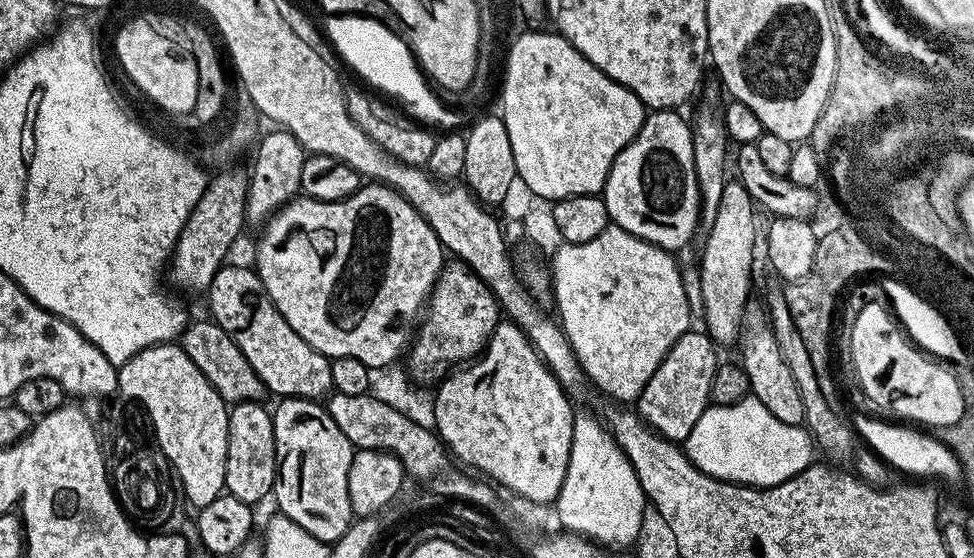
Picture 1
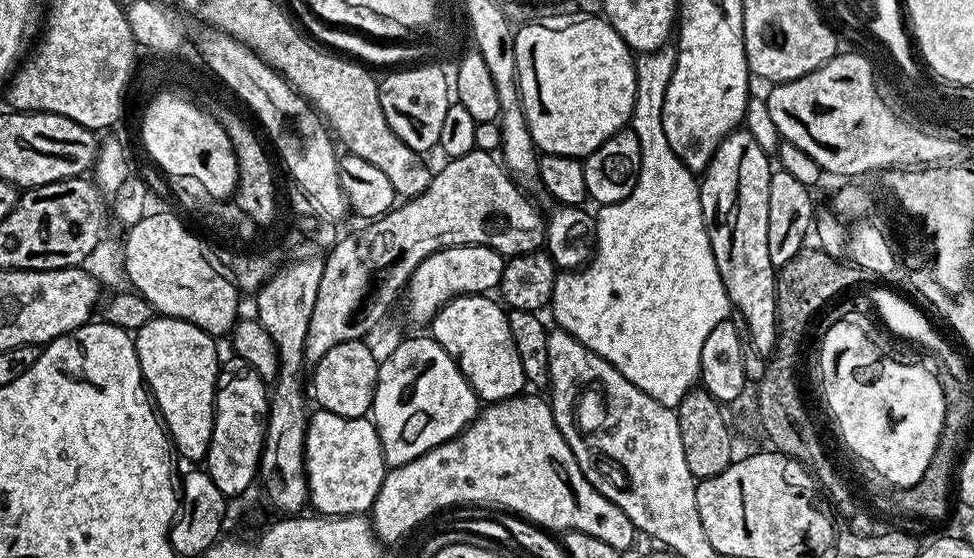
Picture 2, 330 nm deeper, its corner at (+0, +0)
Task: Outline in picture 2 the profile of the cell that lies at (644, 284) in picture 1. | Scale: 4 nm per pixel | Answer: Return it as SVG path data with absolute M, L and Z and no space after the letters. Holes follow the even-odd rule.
M672 46L659 48L657 52L646 52L635 57L636 62L636 101L630 121L630 131L635 134L640 143L640 153L642 162L640 163L640 177L634 186L634 190L626 198L622 198L616 204L605 204L595 213L596 221L596 251L592 254L592 259L582 268L575 270L564 270L556 277L553 284L553 294L550 303L550 311L556 319L555 327L562 332L568 332L582 346L594 350L606 362L613 364L619 372L638 390L650 394L658 402L662 402L668 408L676 408L687 392L692 391L694 385L700 379L700 359L702 358L702 342L710 338L710 334L725 323L724 320L730 313L730 301L726 294L726 286L720 277L718 266L714 262L714 254L710 246L708 231L704 225L704 215L702 214L702 202L700 201L700 186L697 177L683 164L678 154L670 148L670 143L666 140L666 134L662 128L662 102L666 102L666 86L670 86L670 78L676 69L676 49Z

